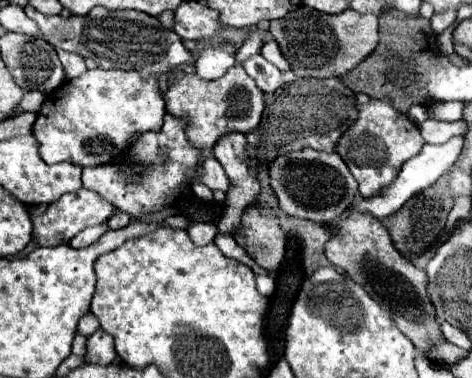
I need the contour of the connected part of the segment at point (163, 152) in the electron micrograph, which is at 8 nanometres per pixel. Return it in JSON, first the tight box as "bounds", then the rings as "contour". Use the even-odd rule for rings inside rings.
{"bounds":[83,114,199,218],"contour":[[[171,114],[165,116],[163,128],[159,132],[147,132],[139,138],[135,138],[135,144],[131,146],[131,150],[125,154],[125,164],[129,166],[115,166],[115,164],[107,164],[101,168],[85,168],[83,170],[83,186],[101,194],[105,200],[109,200],[111,204],[115,204],[117,210],[131,214],[133,218],[141,216],[141,214],[149,214],[149,212],[157,212],[163,206],[171,204],[175,200],[175,196],[187,186],[187,180],[195,174],[193,168],[197,164],[199,158],[199,150],[195,150],[187,138],[185,138],[185,124],[179,118],[173,118]]]}

